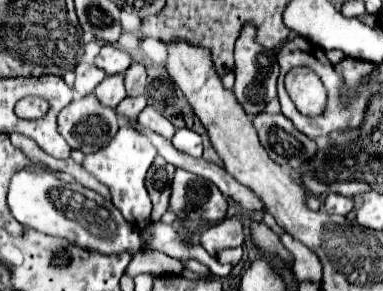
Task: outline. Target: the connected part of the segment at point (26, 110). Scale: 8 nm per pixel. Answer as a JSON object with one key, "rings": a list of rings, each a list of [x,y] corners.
{"rings":[[[26,96],[16,104],[16,116],[26,120],[38,120],[48,114],[48,102],[44,98]]]}

